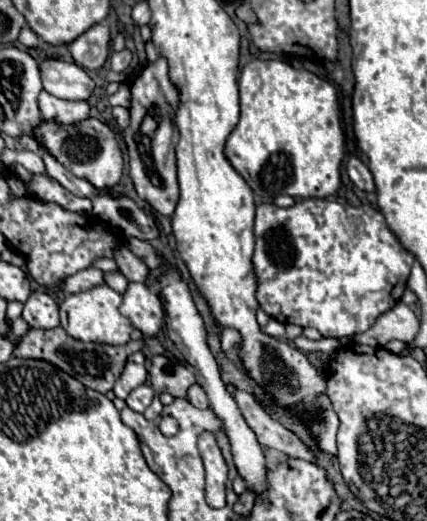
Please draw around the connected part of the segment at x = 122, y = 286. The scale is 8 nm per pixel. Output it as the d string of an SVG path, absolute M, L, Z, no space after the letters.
M105 273L105 283L113 289L113 291L117 291L117 293L125 293L127 291L127 285L129 285L129 281L121 275L121 273Z

